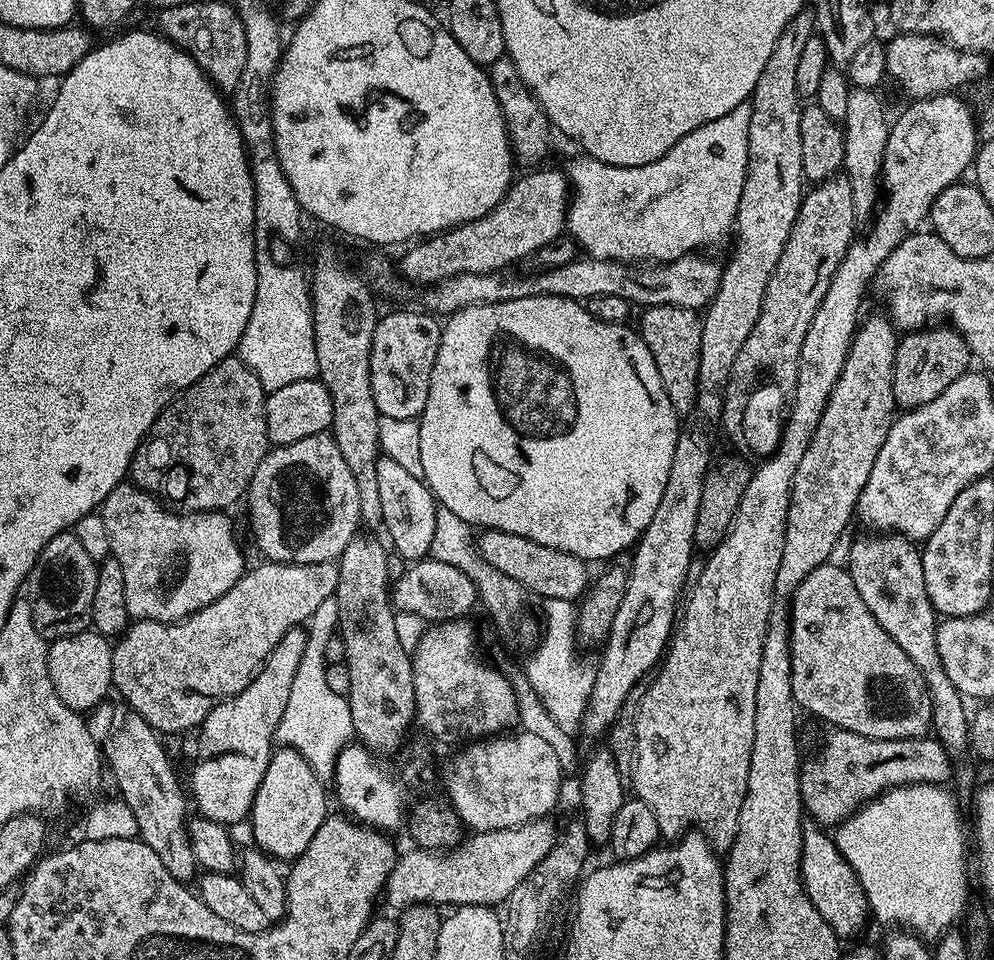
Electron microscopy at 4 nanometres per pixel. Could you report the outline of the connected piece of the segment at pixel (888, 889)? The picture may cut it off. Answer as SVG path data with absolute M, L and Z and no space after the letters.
M939 784L890 788L834 828L836 846L862 884L871 915L884 924L903 926L921 938L943 936L966 912L968 876L964 873L964 824L960 821L960 808L948 790Z

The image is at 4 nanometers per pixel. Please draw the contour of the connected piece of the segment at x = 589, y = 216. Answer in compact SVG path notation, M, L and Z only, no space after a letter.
M748 102L734 106L730 114L722 114L722 118L714 118L714 122L690 130L690 134L670 146L662 158L646 162L646 166L619 168L580 154L566 168L570 185L567 235L579 247L581 244L591 259L617 262L667 262L718 243L727 232L729 235L733 231L736 223L738 202L746 182L751 109Z

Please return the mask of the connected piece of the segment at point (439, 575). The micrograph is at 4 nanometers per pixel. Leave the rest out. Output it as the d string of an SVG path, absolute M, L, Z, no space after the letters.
M431 558L409 563L402 578L391 585L390 599L399 611L418 614L425 622L465 619L469 615L467 612L478 604L474 582L470 582L470 578L466 578L458 566Z

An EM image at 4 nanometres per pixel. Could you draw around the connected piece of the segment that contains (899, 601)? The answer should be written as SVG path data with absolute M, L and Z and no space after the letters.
M868 534L865 540L856 540L848 552L846 567L850 578L854 578L854 587L862 594L866 610L874 614L878 626L906 650L906 658L918 666L922 678L932 696L932 727L935 739L949 754L968 752L969 709L964 709L965 697L946 678L942 670L940 651L936 645L936 625L938 613L932 607L927 596L926 582L923 581L921 549L908 537L899 534Z

